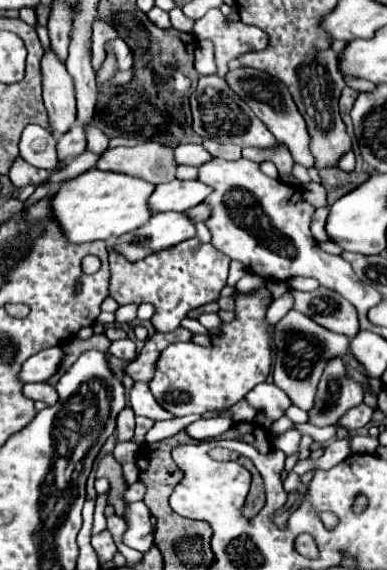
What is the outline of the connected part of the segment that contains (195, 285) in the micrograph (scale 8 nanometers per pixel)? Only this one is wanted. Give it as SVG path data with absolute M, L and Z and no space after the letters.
M198 238L184 240L168 250L160 250L140 262L126 262L120 254L110 250L110 296L121 305L131 303L148 302L154 306L154 316L152 316L152 326L156 332L172 332L180 326L184 316L208 302L214 302L220 294L220 290L226 286L226 276L228 276L228 264L230 258L222 252L218 252L210 244L202 244Z

